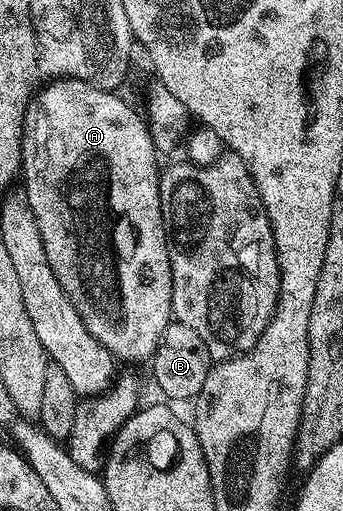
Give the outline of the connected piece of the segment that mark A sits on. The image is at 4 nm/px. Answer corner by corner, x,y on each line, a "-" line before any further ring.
54,78
43,88
39,87
30,98
26,108
26,117
22,127
22,171
21,183
28,198
28,206
32,206
32,214
36,214
36,226
40,226
40,238
44,242
44,254
48,254
48,266
52,266
52,274
56,274
56,282
70,296
72,306
76,306
76,314
88,326
88,334
96,338
119,361
149,361
158,348
164,330
172,323
172,272
170,259
166,249
166,226
162,222
162,203
160,202
159,157
154,150
154,142
150,138
147,123
138,117
133,106
118,97
117,91
109,88
97,88
87,80
67,80

